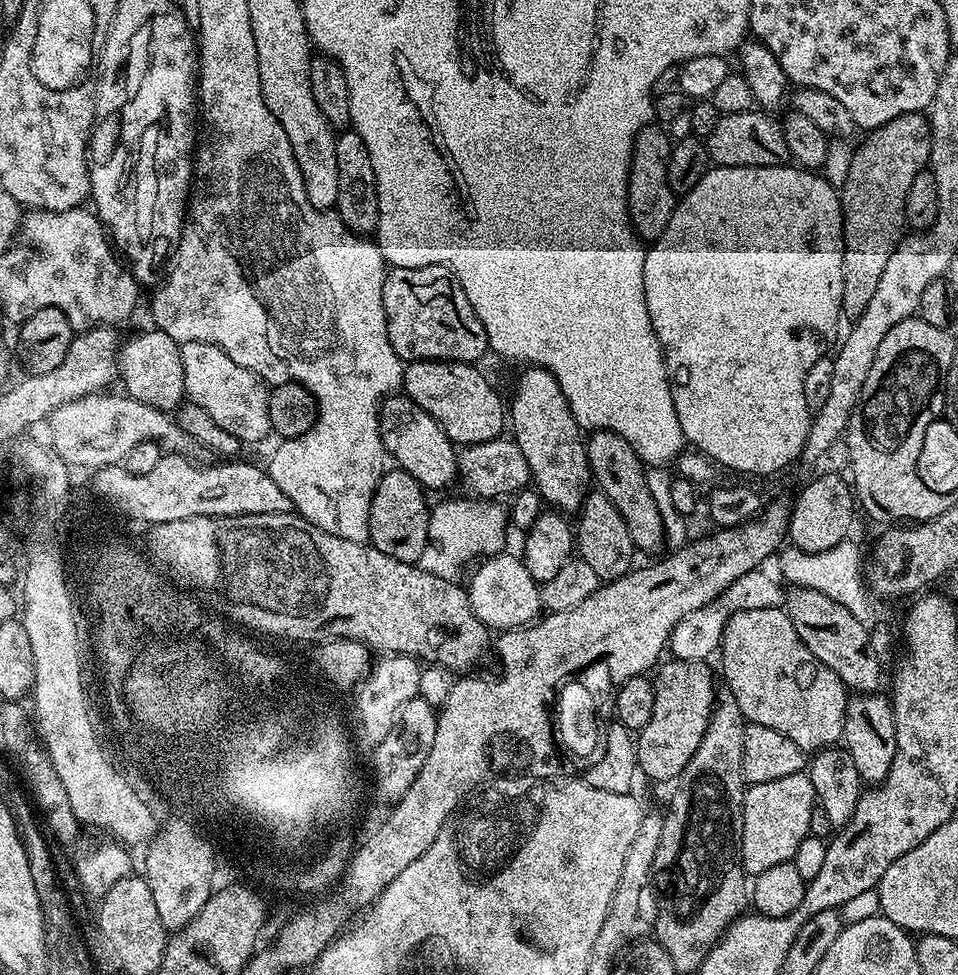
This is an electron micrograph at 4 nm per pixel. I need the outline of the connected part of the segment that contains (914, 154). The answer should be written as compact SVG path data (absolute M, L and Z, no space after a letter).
M924 112L902 114L865 136L864 142L853 151L850 175L840 189L844 216L841 313L850 320L861 316L878 291L890 254L894 254L906 235L906 193L932 159L932 126Z

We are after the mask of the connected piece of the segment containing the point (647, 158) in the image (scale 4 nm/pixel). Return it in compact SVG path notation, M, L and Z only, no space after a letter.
M656 122L644 123L634 138L628 171L628 216L632 220L632 229L644 242L654 242L664 233L676 209L678 197L670 190L668 181L673 143L672 137Z

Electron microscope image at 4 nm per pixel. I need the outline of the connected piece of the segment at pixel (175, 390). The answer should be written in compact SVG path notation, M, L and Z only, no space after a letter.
M159 330L140 332L119 345L118 380L124 383L123 391L146 406L172 414L185 403L184 371L180 345L170 334Z

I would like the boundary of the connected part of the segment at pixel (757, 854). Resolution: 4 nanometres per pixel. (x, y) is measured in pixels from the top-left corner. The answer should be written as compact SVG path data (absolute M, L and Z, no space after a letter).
M807 771L774 778L774 782L751 785L744 793L742 806L742 854L744 871L755 878L770 870L770 866L787 864L794 858L798 846L810 833L810 814L818 807L814 782Z

